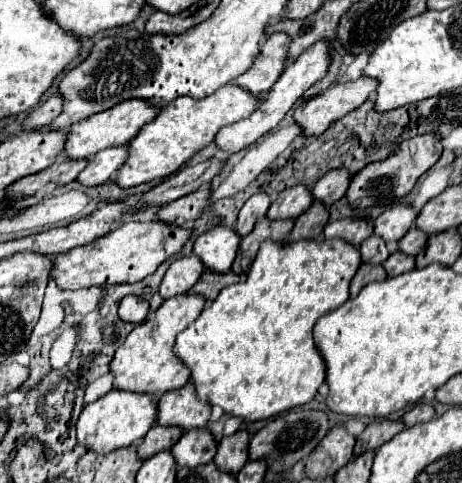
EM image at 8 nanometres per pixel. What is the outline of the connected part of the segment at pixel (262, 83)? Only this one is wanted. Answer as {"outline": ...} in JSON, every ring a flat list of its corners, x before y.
{"outline":[[282,32,270,34,262,46,258,56,254,58,254,66,232,80,232,84,246,88,252,96,260,96,280,78,282,70,286,68,286,52,288,52,290,38]]}

